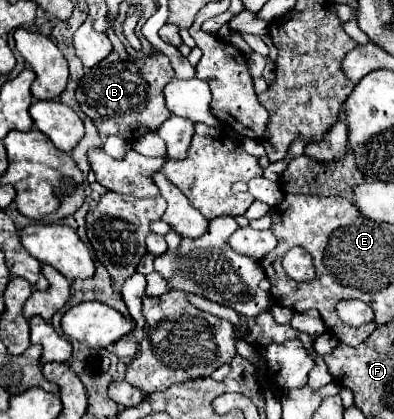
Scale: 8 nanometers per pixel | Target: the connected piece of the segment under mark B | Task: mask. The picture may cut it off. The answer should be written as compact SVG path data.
M110 27L106 35L112 41L112 53L84 73L76 89L76 99L80 109L94 121L102 135L120 135L128 141L136 141L138 137L156 131L170 117L162 89L166 81L174 77L174 69L162 51L154 51L144 59L132 59L114 27Z

